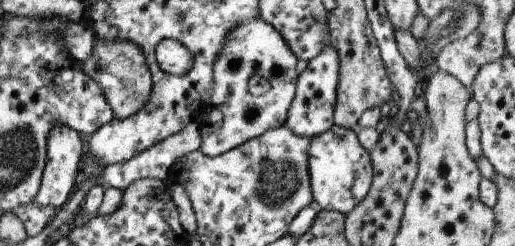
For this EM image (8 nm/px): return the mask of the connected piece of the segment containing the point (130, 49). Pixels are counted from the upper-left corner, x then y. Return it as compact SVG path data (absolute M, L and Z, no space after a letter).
M96 39L92 56L81 64L86 74L98 82L117 119L136 115L149 102L152 94L151 73L142 50L134 42L124 42L124 40L104 42Z

